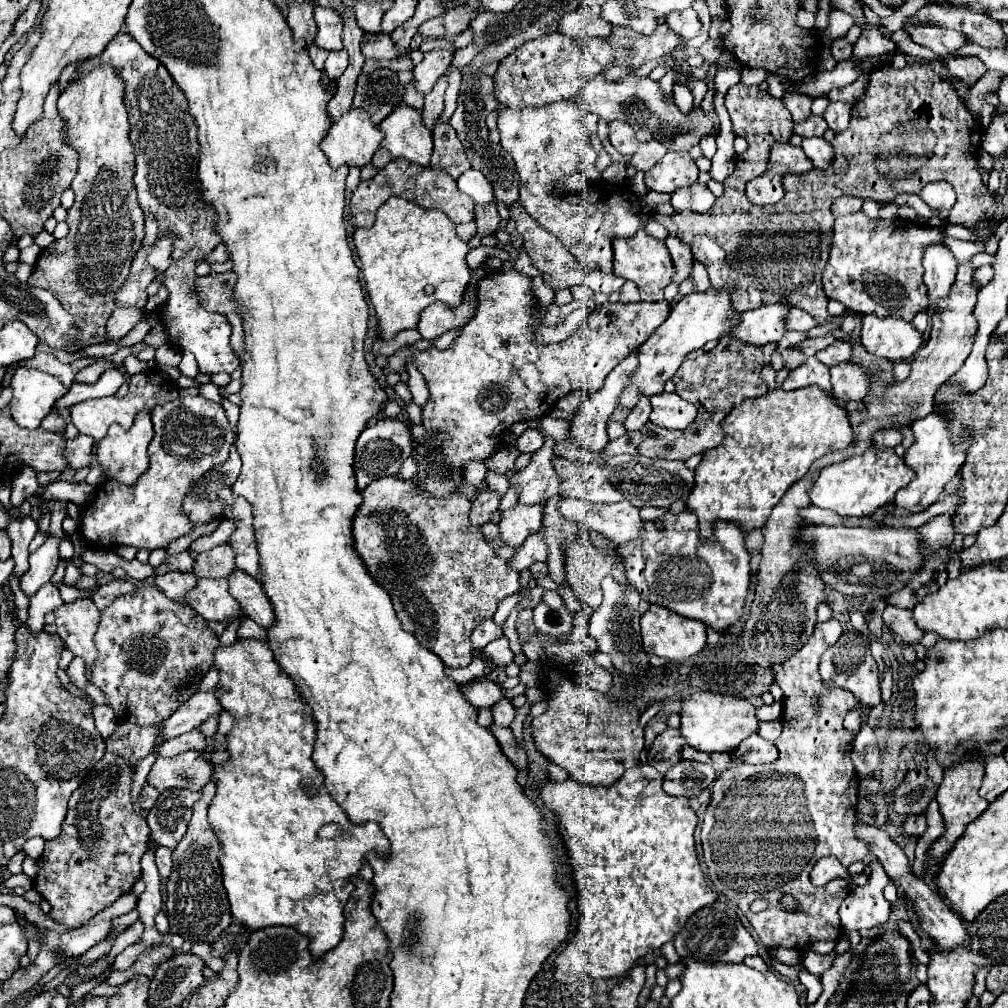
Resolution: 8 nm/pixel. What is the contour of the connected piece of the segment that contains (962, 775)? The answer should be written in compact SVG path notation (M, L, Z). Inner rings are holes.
M970 756L966 760L962 760L960 764L956 764L954 768L946 770L944 774L944 780L936 792L936 800L940 804L940 814L944 818L944 834L932 842L930 846L930 860L928 860L928 866L934 866L940 858L944 858L952 846L956 844L956 840L964 834L966 826L976 820L986 808L988 808L988 802L984 798L978 796L978 790L980 790L980 784L982 784L982 776L984 776L984 764L982 760L970 760Z

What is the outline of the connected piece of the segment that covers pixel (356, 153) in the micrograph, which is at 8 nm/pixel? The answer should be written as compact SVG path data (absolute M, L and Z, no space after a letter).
M352 108L336 124L332 124L322 150L332 168L338 166L366 166L380 148L382 132L370 124L366 112Z

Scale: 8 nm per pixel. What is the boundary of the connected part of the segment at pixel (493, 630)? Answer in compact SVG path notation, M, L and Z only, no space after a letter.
M484 620L474 632L472 632L472 646L476 650L482 650L484 646L488 646L492 640L502 636L502 628L494 622L494 620Z

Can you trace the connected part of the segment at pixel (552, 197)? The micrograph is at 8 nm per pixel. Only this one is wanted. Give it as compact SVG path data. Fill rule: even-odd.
M574 100L524 110L502 107L498 116L500 144L516 162L522 206L544 230L554 234L574 254L586 272L612 272L614 238L632 238L634 232L638 232L640 218L634 196L626 190L608 192L608 200L592 200L592 204L588 204L586 192L584 198L580 198L580 192L568 196L552 194L552 190L560 188L564 180L578 170L586 156L586 148L590 148L590 134L582 124L584 110Z

